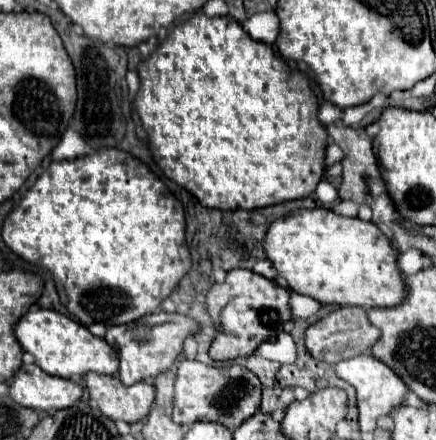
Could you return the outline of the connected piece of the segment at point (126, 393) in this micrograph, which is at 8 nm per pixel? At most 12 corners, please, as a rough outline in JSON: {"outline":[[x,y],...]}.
{"outline":[[88,372],[84,384],[110,420],[138,422],[154,402],[148,382],[124,386]]}

